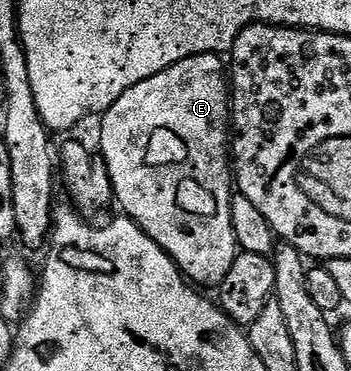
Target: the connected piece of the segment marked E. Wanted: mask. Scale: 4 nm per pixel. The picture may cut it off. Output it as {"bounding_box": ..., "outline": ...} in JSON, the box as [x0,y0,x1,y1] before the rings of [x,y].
{"bounding_box":[99,54,239,289],"outline":[[[220,54],[187,57],[171,65],[171,69],[163,69],[163,73],[155,73],[155,77],[147,77],[147,81],[139,81],[139,85],[127,89],[127,93],[123,93],[123,97],[119,97],[119,101],[115,101],[115,105],[111,105],[111,109],[107,109],[99,119],[101,123],[99,152],[105,159],[110,173],[116,206],[121,206],[125,210],[122,212],[128,218],[134,219],[143,229],[143,233],[147,233],[147,237],[151,237],[155,245],[159,245],[175,260],[182,275],[201,289],[220,288],[227,273],[231,273],[231,265],[239,254],[235,229],[231,225],[231,201],[235,194],[235,179],[231,174],[231,83],[227,78],[226,60],[224,63],[221,59],[224,58]]]}

